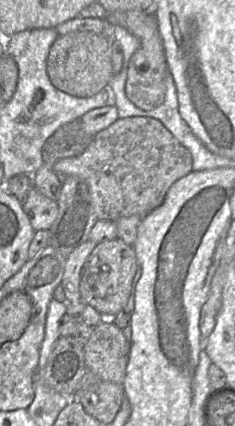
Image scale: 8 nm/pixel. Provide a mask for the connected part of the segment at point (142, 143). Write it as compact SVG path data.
M132 116L118 118L98 132L81 155L60 159L51 168L60 177L81 178L88 186L98 220L116 221L120 217L131 215L145 217L159 207L171 185L192 171L192 155L161 121L152 117Z

